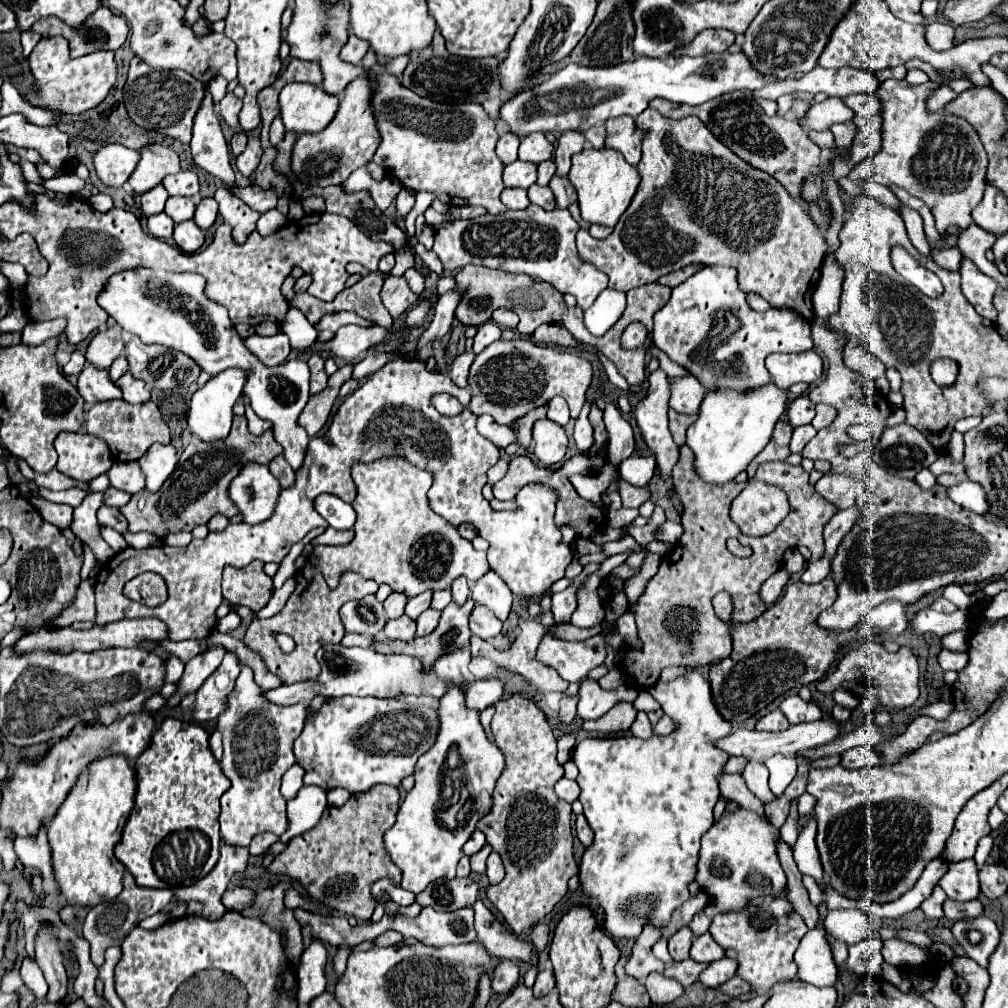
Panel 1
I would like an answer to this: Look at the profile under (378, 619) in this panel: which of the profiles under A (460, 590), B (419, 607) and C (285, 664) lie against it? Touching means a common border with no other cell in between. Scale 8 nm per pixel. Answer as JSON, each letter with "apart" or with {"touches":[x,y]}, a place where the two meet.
{"A":"apart","B":"apart","C":{"touches":[345,603]}}

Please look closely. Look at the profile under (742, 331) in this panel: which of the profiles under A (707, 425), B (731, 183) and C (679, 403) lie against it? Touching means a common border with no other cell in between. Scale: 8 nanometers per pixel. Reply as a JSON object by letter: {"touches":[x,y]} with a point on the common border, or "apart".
{"A":{"touches":[738,390]},"B":{"touches":[736,274]},"C":{"touches":[699,380]}}

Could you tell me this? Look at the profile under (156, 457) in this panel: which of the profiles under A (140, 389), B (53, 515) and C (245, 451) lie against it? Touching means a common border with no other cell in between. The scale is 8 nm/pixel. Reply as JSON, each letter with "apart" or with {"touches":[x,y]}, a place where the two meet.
{"A":"apart","B":"apart","C":{"touches":[166,480]}}

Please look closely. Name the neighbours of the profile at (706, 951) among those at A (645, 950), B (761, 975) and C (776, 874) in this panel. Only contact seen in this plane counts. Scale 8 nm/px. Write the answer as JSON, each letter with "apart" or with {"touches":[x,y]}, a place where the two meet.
{"A":"apart","B":{"touches":[717,943]},"C":"apart"}

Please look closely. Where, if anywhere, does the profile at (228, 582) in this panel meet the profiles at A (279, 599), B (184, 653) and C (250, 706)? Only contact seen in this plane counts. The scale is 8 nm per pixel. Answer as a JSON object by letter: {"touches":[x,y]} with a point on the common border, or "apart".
{"A":{"touches":[267,601]},"B":"apart","C":"apart"}

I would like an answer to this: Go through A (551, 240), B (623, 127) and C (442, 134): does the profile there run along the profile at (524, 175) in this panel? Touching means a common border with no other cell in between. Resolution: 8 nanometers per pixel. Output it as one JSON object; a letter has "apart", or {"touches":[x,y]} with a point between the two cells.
{"A":"apart","B":"apart","C":{"touches":[502,177]}}

